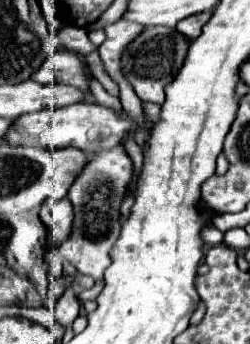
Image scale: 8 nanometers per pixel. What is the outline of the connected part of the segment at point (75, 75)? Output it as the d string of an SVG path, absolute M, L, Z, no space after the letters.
M67 49L55 51L41 65L37 75L33 75L33 79L37 83L43 83L43 85L49 85L49 83L71 85L71 87L83 91L85 101L95 103L93 93L89 93L89 75L87 75L87 69L85 69L83 61L79 59L79 55L73 53L73 51L67 51Z

